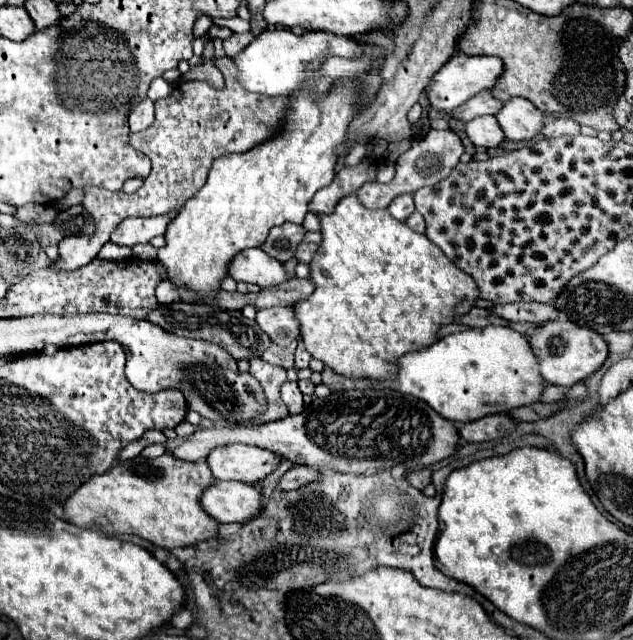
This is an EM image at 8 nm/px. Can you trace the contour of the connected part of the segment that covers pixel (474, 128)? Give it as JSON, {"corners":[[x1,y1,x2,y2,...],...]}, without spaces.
{"corners":[[481,115,465,123,465,135,475,147,497,147,505,135,501,133,501,127,497,125,497,119,493,115]]}

